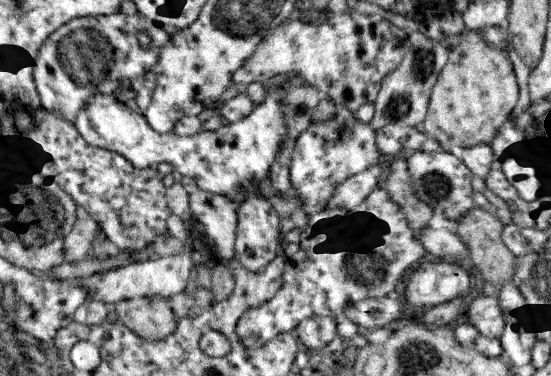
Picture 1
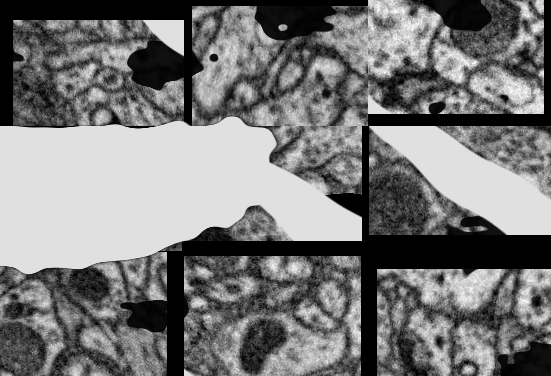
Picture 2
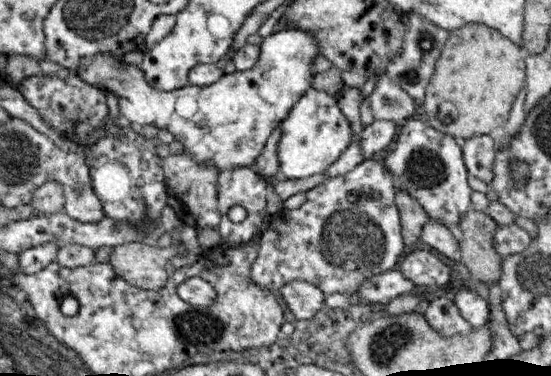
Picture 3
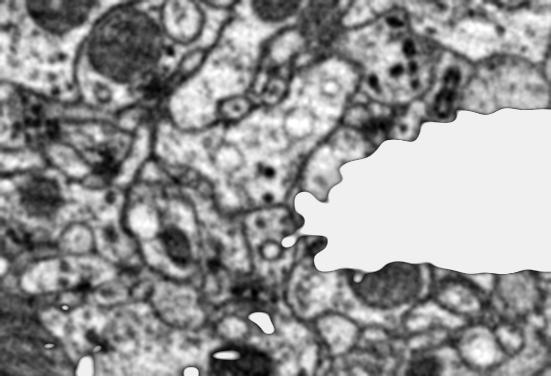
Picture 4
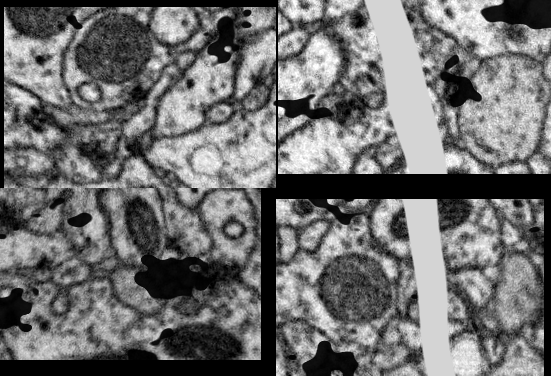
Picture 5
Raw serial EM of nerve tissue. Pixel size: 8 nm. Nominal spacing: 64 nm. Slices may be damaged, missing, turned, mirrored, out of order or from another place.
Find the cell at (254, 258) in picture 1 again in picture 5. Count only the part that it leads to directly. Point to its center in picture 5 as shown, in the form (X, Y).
(225, 205)

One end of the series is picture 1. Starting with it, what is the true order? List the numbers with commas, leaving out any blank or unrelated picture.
1, 2, 3, 4, 5

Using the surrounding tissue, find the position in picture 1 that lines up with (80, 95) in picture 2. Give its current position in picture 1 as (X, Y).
(58, 334)

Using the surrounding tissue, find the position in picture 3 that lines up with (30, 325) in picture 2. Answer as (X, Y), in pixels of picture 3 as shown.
(371, 213)

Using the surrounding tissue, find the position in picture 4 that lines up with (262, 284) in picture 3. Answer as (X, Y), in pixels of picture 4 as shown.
(297, 318)

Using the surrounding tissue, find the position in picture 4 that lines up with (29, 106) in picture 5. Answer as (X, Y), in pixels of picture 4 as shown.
(38, 109)

